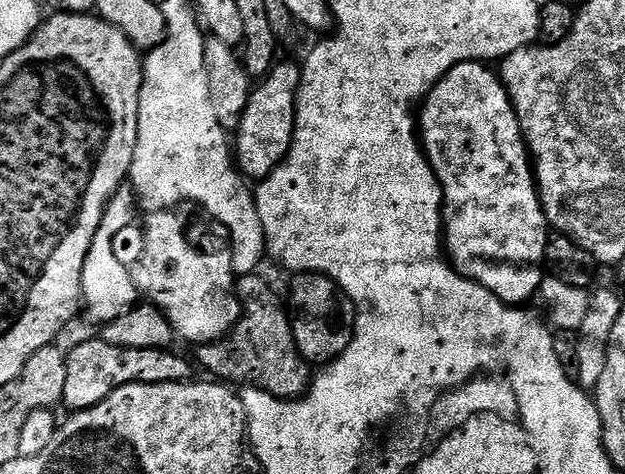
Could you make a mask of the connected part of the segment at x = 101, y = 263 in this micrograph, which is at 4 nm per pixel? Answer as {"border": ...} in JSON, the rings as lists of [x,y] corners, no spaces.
{"border":[[[123,188],[117,190],[113,198],[106,205],[104,216],[100,220],[100,228],[92,240],[92,248],[84,260],[84,272],[82,273],[82,296],[85,309],[90,309],[92,317],[98,324],[105,324],[116,320],[131,306],[139,301],[140,295],[134,286],[132,270],[129,265],[118,259],[114,251],[114,241],[118,234],[122,234],[134,222],[134,206],[136,210],[136,195],[133,189]]]}

